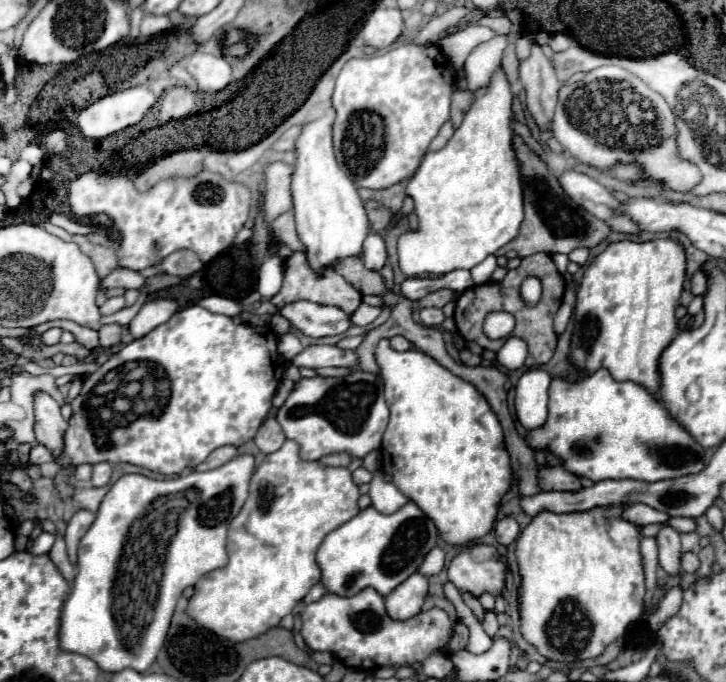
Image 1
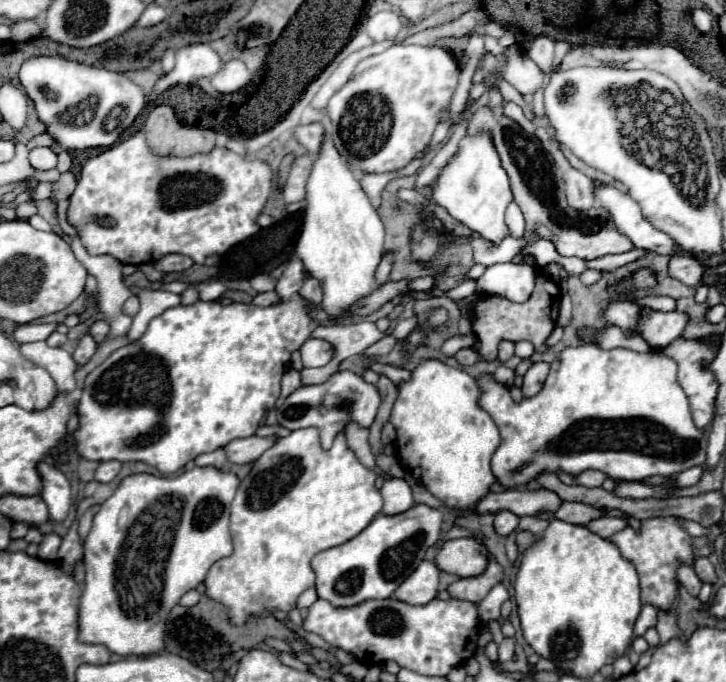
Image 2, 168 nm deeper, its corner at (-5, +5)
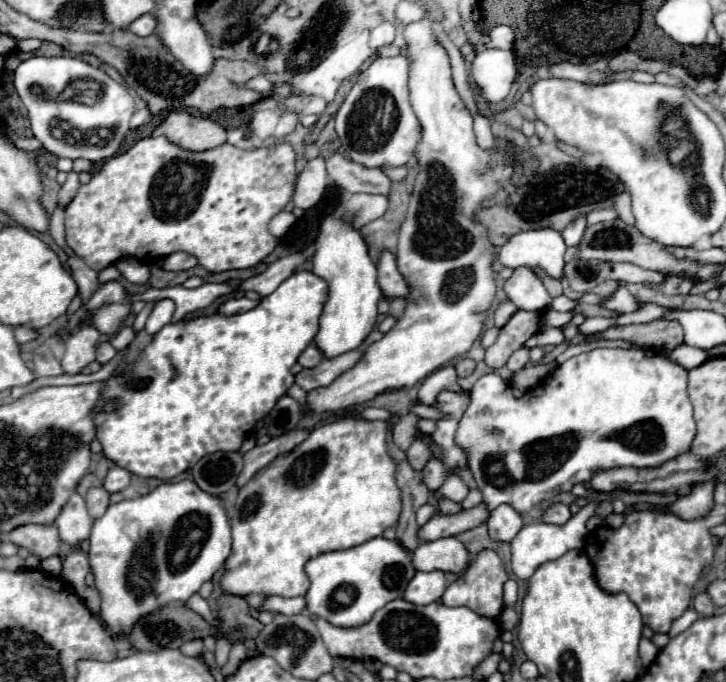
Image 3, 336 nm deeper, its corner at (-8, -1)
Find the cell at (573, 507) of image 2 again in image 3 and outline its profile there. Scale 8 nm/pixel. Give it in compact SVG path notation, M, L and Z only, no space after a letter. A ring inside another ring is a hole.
M553 504L553 506L549 506L549 508L543 512L541 520L549 522L549 524L565 524L571 516L573 516L573 514L571 514L569 506L565 506L565 504Z

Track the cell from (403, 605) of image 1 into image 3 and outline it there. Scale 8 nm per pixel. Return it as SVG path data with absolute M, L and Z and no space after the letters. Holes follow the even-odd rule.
M441 570L417 572L405 590L405 600L417 606L437 602L445 592L445 576Z

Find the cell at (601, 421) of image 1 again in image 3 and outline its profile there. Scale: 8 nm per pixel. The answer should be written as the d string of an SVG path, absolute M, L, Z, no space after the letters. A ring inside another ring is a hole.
M595 348L589 352L577 354L569 360L565 360L561 366L557 366L539 386L535 386L531 392L523 394L521 398L513 396L511 386L501 376L485 374L475 382L475 386L471 390L471 404L469 404L467 412L463 414L463 418L459 422L459 430L457 430L457 444L469 452L469 470L473 474L479 490L483 492L483 500L489 506L489 510L497 508L499 504L511 504L519 514L529 512L541 500L549 500L557 492L569 492L575 484L587 484L589 478L593 478L593 474L597 474L599 470L611 470L611 468L623 468L623 466L659 468L665 462L689 452L693 438L695 438L695 420L693 420L693 406L687 396L687 370L683 366L679 366L677 362L673 362L665 352L651 350L651 348L635 348L635 350L633 348L629 348L629 350L625 350L625 348ZM491 428L499 428L501 434L491 436L489 434Z

